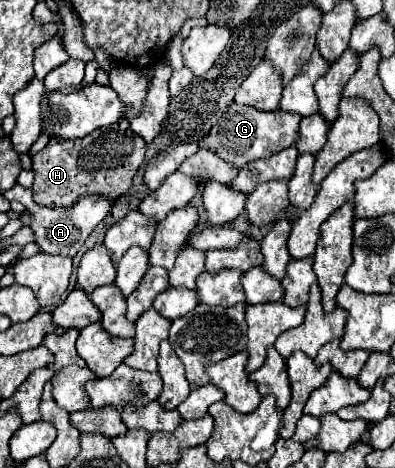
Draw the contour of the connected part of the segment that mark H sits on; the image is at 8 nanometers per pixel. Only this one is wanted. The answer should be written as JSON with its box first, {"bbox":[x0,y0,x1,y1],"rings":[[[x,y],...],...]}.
{"bbox":[32,119,146,207],"rings":[[[120,119],[110,129],[96,129],[86,137],[62,139],[52,137],[48,147],[32,157],[34,167],[34,201],[44,207],[68,207],[76,203],[80,193],[108,193],[116,199],[130,189],[132,177],[144,161],[146,141],[130,129],[126,119]]]}

